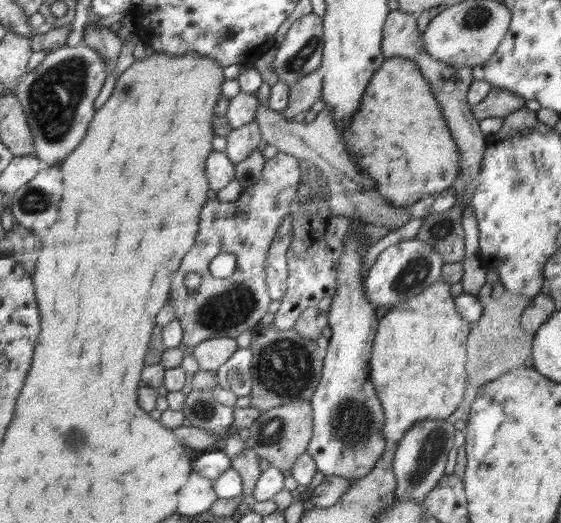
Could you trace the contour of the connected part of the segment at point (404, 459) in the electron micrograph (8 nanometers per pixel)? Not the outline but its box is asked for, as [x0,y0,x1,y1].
[393,419,456,504]

